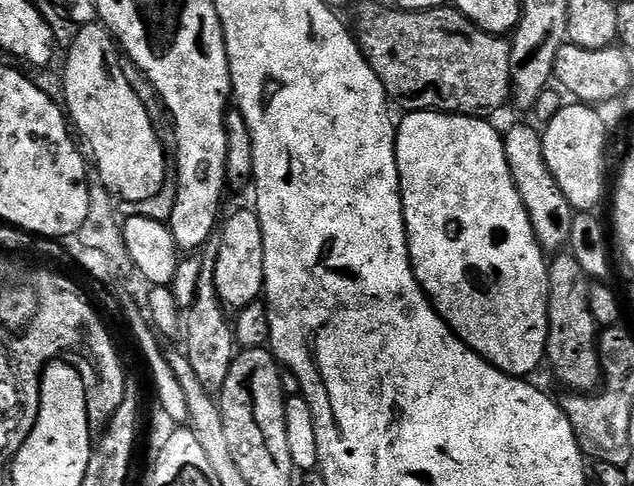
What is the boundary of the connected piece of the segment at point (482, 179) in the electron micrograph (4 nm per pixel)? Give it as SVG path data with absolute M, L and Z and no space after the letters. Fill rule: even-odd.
M416 110L405 115L406 119L403 122L399 121L396 126L396 137L394 143L396 144L396 164L398 165L398 175L400 176L400 188L402 189L402 211L404 212L404 224L406 225L406 243L410 249L410 263L414 269L414 275L416 280L422 286L422 290L434 304L435 310L438 311L438 315L445 320L446 325L457 334L458 339L464 343L465 346L469 346L471 350L474 350L485 358L491 366L495 366L497 370L503 370L508 375L515 378L526 378L530 376L530 373L537 368L538 365L543 365L546 358L546 341L548 340L548 332L550 331L550 321L548 320L548 300L550 299L550 268L548 265L547 255L544 253L542 246L538 242L536 232L532 228L532 220L528 216L528 212L524 208L522 203L522 197L520 192L516 188L514 183L514 177L510 171L510 165L508 164L508 156L506 155L506 144L503 135L498 134L498 130L493 126L493 121L484 118L469 118L466 114L447 114L440 110Z

